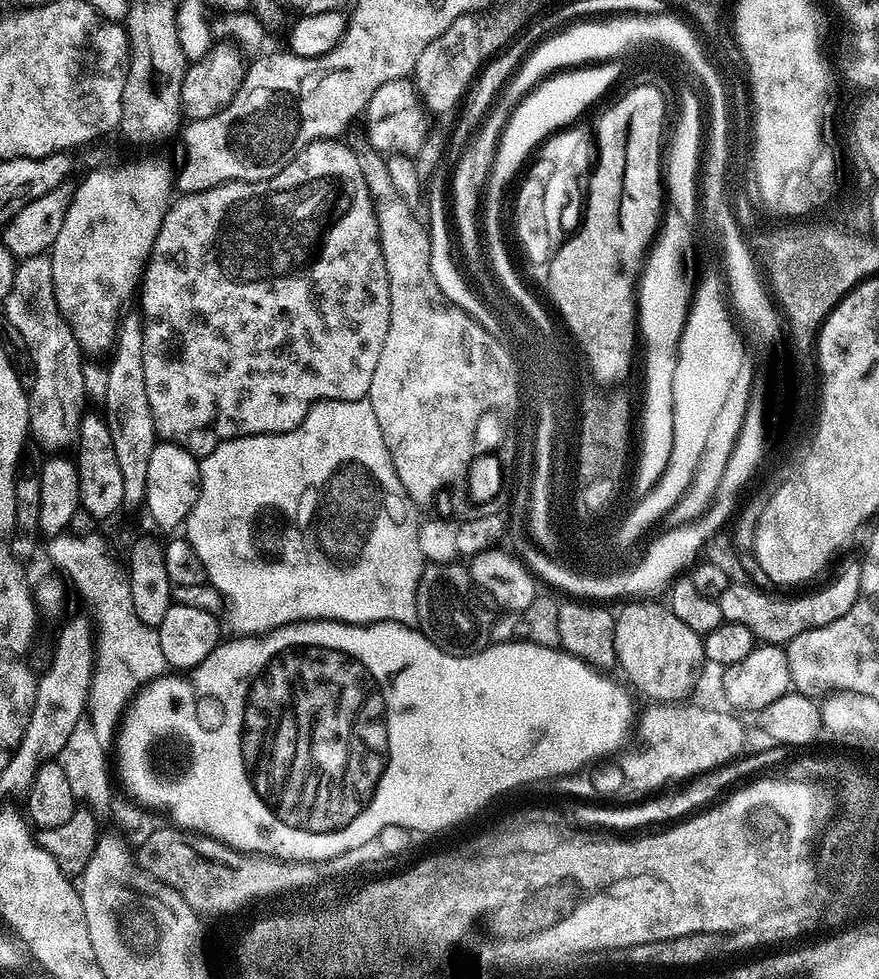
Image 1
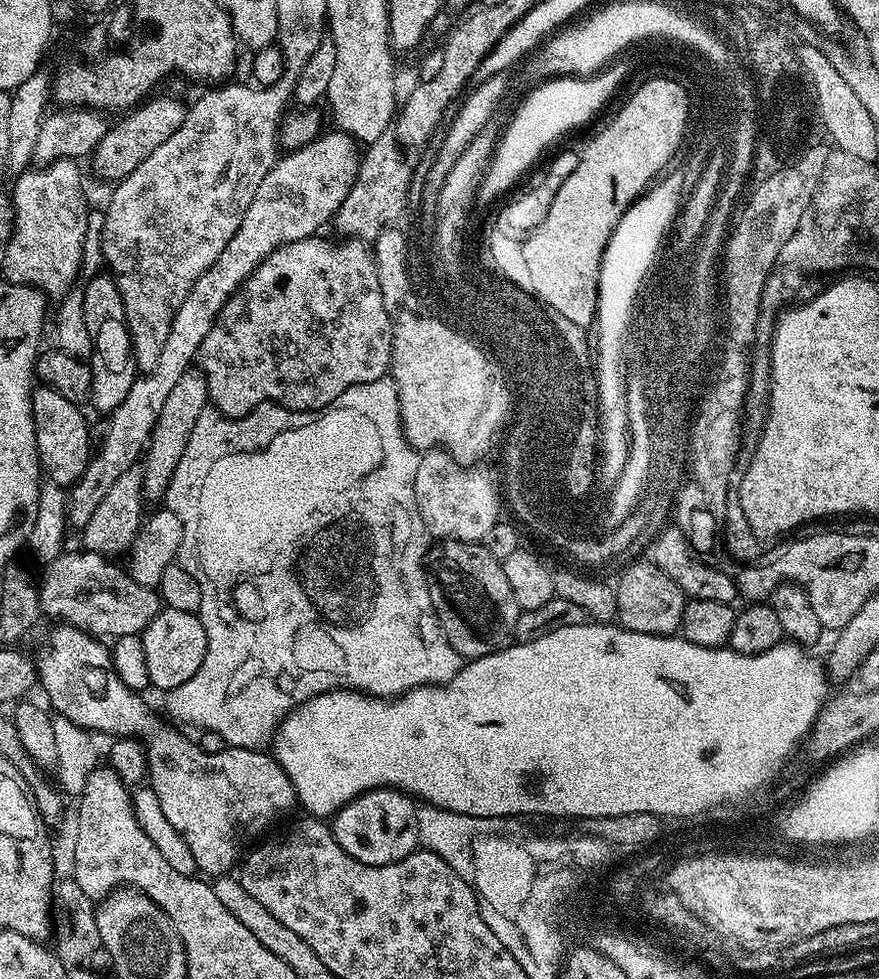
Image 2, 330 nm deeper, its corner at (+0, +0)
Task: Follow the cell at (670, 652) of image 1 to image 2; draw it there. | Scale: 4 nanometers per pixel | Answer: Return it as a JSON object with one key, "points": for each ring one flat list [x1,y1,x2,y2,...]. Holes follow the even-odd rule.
{"points":[[632,562,619,573,620,581,615,581,616,620,619,627,654,636,674,636,680,631,682,610,686,597,673,580,666,578,662,570,651,562]]}

